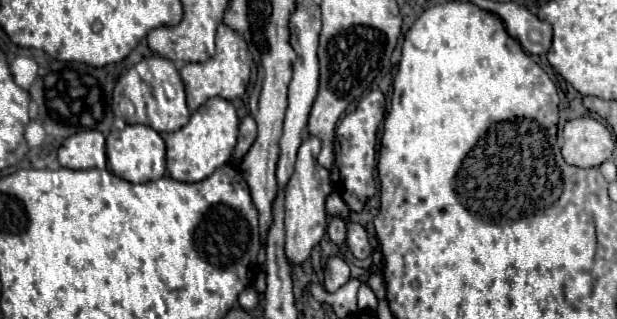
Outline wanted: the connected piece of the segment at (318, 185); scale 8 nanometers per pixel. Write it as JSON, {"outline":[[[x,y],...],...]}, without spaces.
{"outline":[[[314,136],[304,138],[298,160],[294,166],[294,174],[286,186],[286,258],[290,258],[290,266],[302,264],[308,260],[314,244],[320,242],[326,230],[326,198],[332,192],[330,174],[326,168],[322,168],[316,160],[320,152],[320,140]]]}

